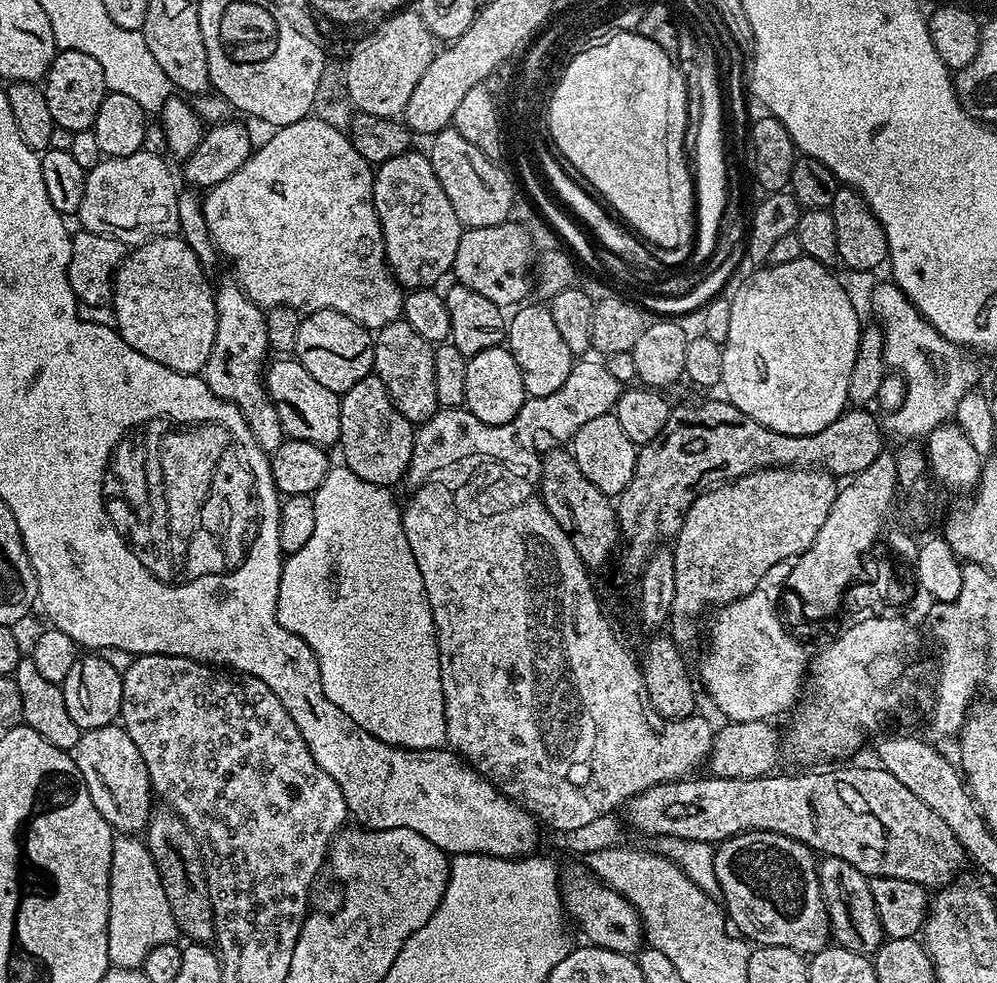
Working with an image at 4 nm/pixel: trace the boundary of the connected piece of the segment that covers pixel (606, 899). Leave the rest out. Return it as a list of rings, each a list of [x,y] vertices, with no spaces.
[[[581,870],[573,876],[563,877],[560,895],[565,913],[571,919],[572,916],[576,919],[576,924],[580,927],[581,934],[588,939],[585,941],[589,945],[629,954],[635,953],[641,947],[642,925],[636,907],[613,888],[601,884],[595,876]]]

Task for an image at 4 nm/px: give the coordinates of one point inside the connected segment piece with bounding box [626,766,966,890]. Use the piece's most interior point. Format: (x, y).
(865, 816)

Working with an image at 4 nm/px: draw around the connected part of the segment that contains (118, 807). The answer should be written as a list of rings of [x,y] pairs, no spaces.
[[[114,723],[81,731],[74,759],[82,774],[82,782],[86,782],[86,790],[90,790],[90,799],[109,826],[120,834],[143,833],[148,826],[148,817],[154,811],[154,793],[146,762],[124,727]]]

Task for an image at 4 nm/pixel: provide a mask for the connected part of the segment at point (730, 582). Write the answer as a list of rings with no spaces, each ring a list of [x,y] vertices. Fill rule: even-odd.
[[[777,466],[759,468],[703,492],[684,515],[680,533],[671,545],[676,591],[672,639],[681,646],[694,643],[692,619],[704,604],[730,604],[763,585],[764,575],[775,564],[803,555],[826,521],[837,491],[837,477],[830,472]]]

